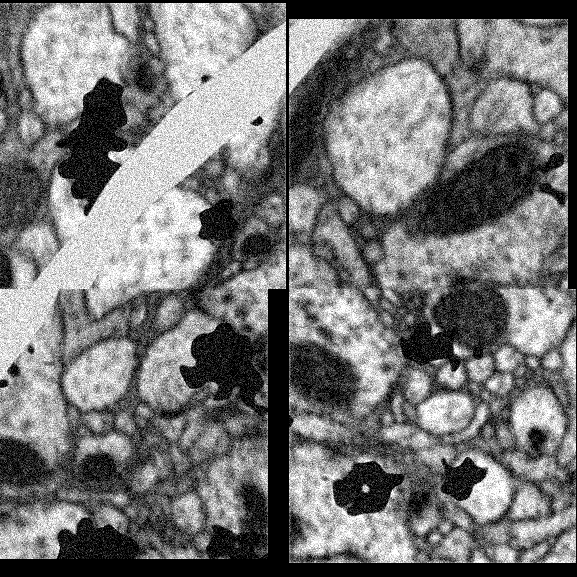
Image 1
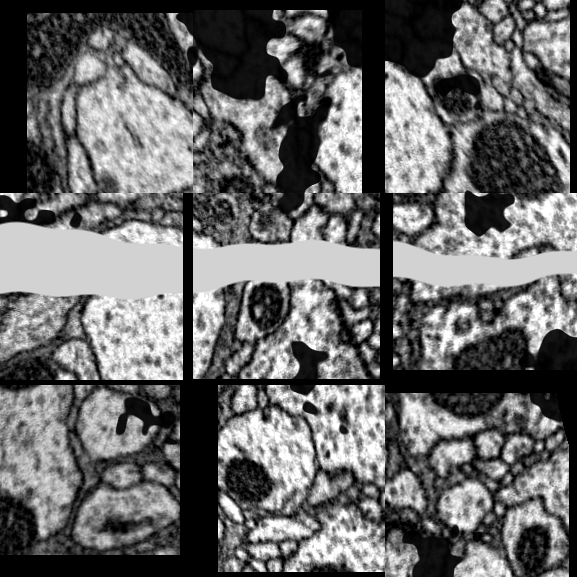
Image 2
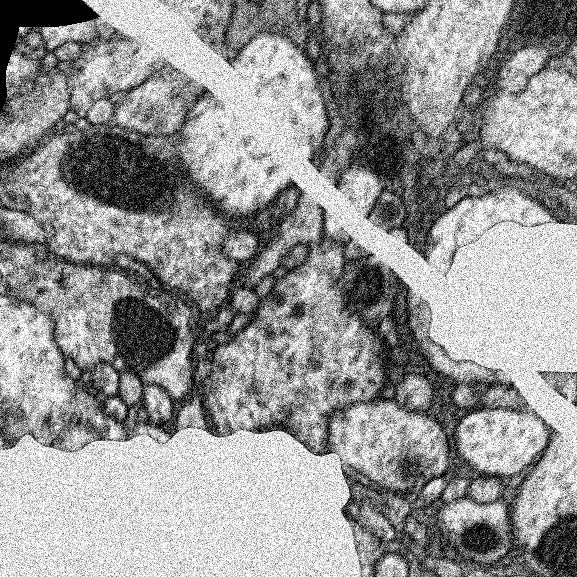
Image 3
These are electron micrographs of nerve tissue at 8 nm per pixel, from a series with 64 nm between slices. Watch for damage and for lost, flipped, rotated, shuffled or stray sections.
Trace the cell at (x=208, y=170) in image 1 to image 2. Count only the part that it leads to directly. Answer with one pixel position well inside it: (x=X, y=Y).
(x=142, y=138)

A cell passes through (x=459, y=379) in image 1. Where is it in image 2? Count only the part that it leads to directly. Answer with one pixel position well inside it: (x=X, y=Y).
(x=447, y=458)

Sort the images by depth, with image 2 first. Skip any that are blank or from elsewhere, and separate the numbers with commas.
2, 3, 1

